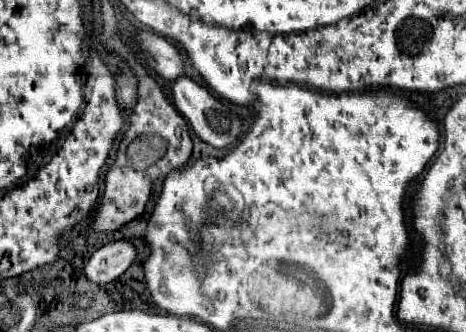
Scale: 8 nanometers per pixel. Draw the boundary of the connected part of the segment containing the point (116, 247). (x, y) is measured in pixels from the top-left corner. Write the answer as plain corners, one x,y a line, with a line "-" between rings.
122,238
122,240
112,240
104,246
100,246
88,264
84,266
84,274
88,280
94,284
108,284
122,276
136,260
138,250
132,240

